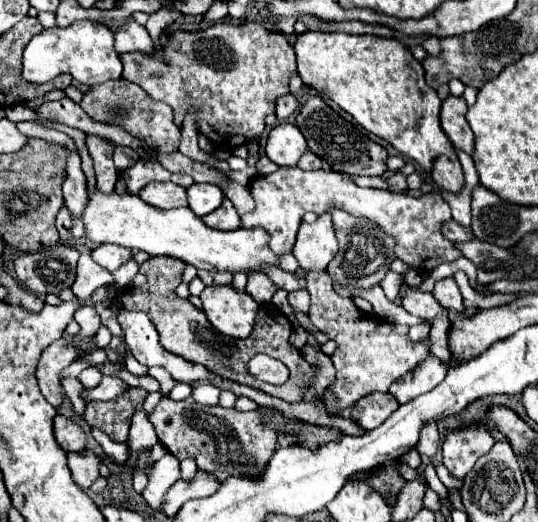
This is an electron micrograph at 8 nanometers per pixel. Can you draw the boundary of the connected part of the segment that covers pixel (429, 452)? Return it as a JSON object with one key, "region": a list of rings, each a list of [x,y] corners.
{"region":[[[426,423],[420,431],[420,441],[416,445],[416,449],[420,451],[422,455],[422,467],[418,469],[418,473],[424,473],[424,467],[428,461],[432,461],[432,457],[436,455],[438,451],[438,441],[440,441],[440,435],[438,435],[438,425],[436,423]]]}

